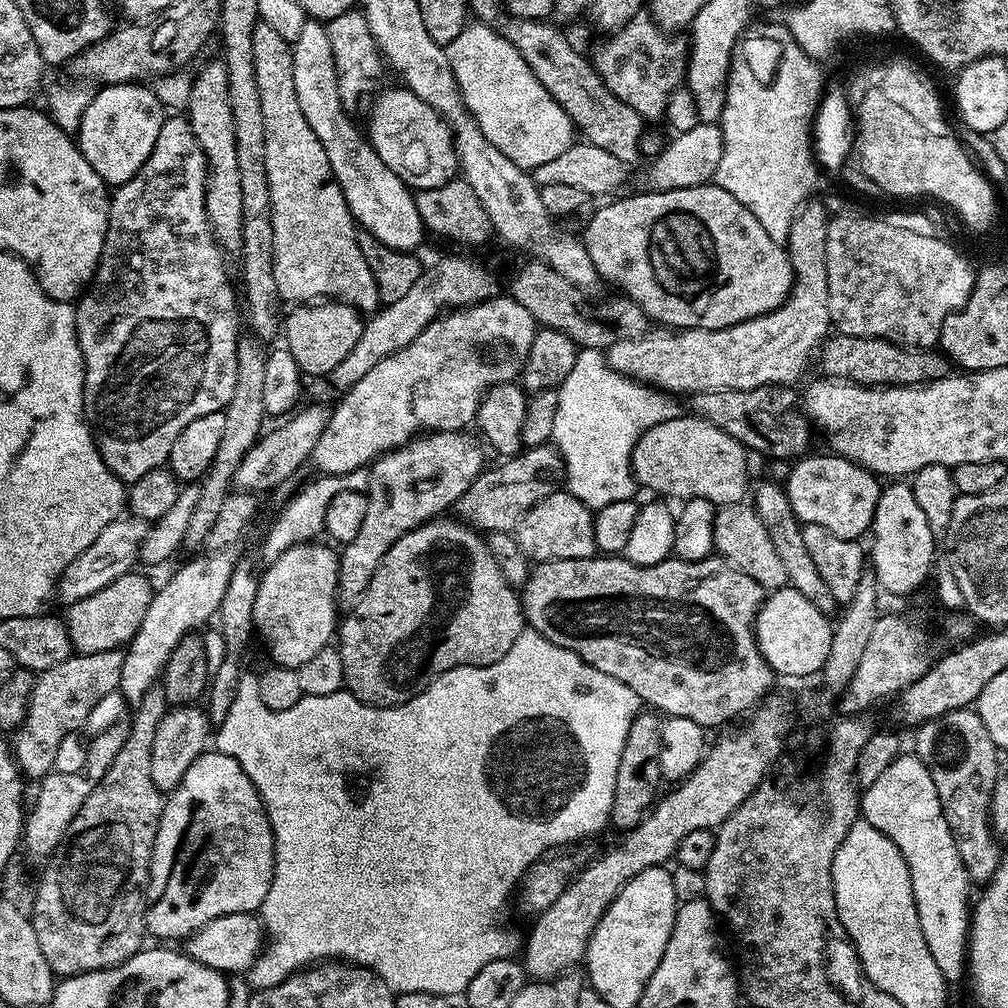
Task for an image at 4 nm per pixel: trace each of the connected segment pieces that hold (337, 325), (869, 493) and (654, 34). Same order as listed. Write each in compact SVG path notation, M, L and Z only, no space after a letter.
M331 298L323 302L304 302L282 320L283 343L294 354L294 362L298 362L301 373L308 376L327 377L354 350L358 338L362 334L365 321L361 313L352 305Z
M805 455L791 465L793 468L788 476L786 491L793 514L801 525L822 526L838 538L860 540L863 532L865 535L872 527L882 491L881 481L869 468L863 468L844 456L812 455Z
M648 14L633 16L609 36L612 37L597 46L596 53L591 53L590 59L592 65L596 67L596 73L602 78L602 82L606 82L610 94L614 94L619 100L630 105L645 122L662 119L672 95L676 92L676 87L679 84L681 87L685 83L690 51L689 41L685 37L684 40L680 37L683 35L669 34Z

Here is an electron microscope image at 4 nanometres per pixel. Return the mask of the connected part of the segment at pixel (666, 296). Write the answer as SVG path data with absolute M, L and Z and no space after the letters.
M714 182L689 188L675 188L665 192L647 191L640 192L637 196L624 196L621 200L614 201L613 204L602 205L589 218L588 225L584 228L584 236L582 235L582 243L586 254L590 254L590 262L600 275L601 281L607 282L609 280L610 283L617 284L620 287L617 289L623 295L629 296L635 304L642 306L642 310L647 313L651 321L658 320L662 323L659 325L667 326L672 330L685 328L718 330L719 328L729 328L738 322L746 322L764 316L767 312L773 312L778 306L787 302L788 295L792 292L794 279L792 259L789 258L785 245L774 242L774 239L766 234L766 230L762 230L762 222L758 222L758 218L754 218L754 214L750 214L750 210L746 210L746 206L742 202L738 202L738 198L734 198L734 194L722 190Z

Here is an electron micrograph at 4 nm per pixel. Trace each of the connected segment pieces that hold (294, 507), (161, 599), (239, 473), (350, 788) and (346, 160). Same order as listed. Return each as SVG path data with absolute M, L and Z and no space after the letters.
M349 474L346 476L313 475L309 484L298 487L291 493L286 504L279 509L280 514L264 536L264 545L260 548L260 556L265 565L273 564L286 550L290 550L299 544L306 544L317 539L316 535L324 532L326 522L326 510L330 510L330 502L342 494L342 490L354 490L364 492L368 486L368 476L364 474Z
M237 547L222 551L206 552L178 569L176 574L153 593L146 617L143 618L138 634L124 652L119 692L127 705L136 707L155 682L169 660L174 647L189 632L202 628L211 617L217 615L228 582L240 559Z
M320 404L302 408L280 422L285 422L285 424L280 424L277 428L272 429L269 427L257 440L255 446L248 451L246 458L242 460L236 471L234 484L237 489L257 494L263 494L264 491L267 493L284 481L291 481L292 475L309 461L313 446L317 444L322 430L328 424L330 412L327 407L324 408Z
M525 630L516 639L514 646L510 646L508 653L498 662L488 664L484 668L464 664L460 668L450 670L439 676L425 692L419 692L413 700L408 700L405 704L396 704L393 708L373 708L370 704L363 704L353 692L341 690L334 694L322 694L321 696L303 695L297 704L290 706L290 710L270 710L270 706L266 706L266 702L262 702L262 698L258 694L259 681L260 677L256 674L253 676L244 674L240 677L238 694L234 694L234 706L230 706L230 714L226 714L226 718L214 732L215 751L234 758L234 762L238 762L242 766L242 770L246 770L250 782L254 782L254 786L264 803L264 809L268 812L268 820L272 823L272 836L276 839L276 857L274 858L274 874L270 882L270 894L266 894L262 906L258 909L258 916L266 933L266 947L262 954L257 957L256 963L246 972L249 985L256 990L278 986L278 982L282 982L293 972L299 972L301 968L307 968L317 962L328 962L333 958L339 958L349 964L359 964L362 968L372 969L396 994L429 992L449 998L459 997L470 986L470 978L474 978L474 974L478 974L478 970L482 970L482 966L486 966L486 962L511 957L515 953L512 951L516 947L516 951L521 947L521 937L519 940L510 929L492 927L495 926L500 911L507 906L512 891L515 888L517 891L518 885L523 881L524 873L545 854L551 853L553 850L563 849L565 846L572 846L568 844L574 843L575 840L584 840L587 836L602 831L604 827L606 829L609 827L612 819L612 803L614 802L614 782L618 778L618 758L622 758L622 746L626 746L626 734L630 730L630 722L634 722L634 718L642 710L642 701L638 698L638 694L634 694L634 690L630 690L630 686L618 682L618 678L610 678L610 674L602 674L602 670L594 670L594 666L586 663L577 652L566 650L562 646L550 642L545 636L539 636L537 632L531 630Z
M311 18L305 19L302 31L298 33L298 38L291 41L292 57L294 58L294 91L298 93L298 106L302 109L302 114L306 117L306 122L310 122L310 130L314 130L314 135L318 137L318 142L322 142L322 150L326 150L326 158L330 158L330 170L334 174L334 178L338 182L338 186L342 190L342 194L346 198L346 206L350 210L353 220L363 231L374 234L376 238L383 245L390 246L391 249L398 249L400 251L415 251L426 235L426 229L422 218L418 214L418 206L416 205L416 197L413 189L409 188L407 184L402 182L402 178L398 178L398 174L394 174L394 170L390 170L390 166L386 166L386 162L382 162L382 158L378 158L378 154L368 143L367 135L363 131L356 129L356 124L351 120L349 113L342 106L342 98L338 98L338 80L336 78L336 71L334 70L334 50L330 50L330 34L327 27L321 21Z

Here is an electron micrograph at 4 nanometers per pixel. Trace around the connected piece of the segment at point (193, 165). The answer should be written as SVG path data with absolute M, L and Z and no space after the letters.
M172 114L172 115L169 115L169 116L168 116L168 117L167 117L167 118L166 118L166 119L165 119L165 120L164 120L164 121L163 121L163 122L162 122L162 126L161 126L161 127L160 127L160 129L159 129L159 130L158 130L158 138L157 138L157 139L156 139L156 141L155 141L155 142L154 142L154 150L150 150L150 158L146 158L146 162L145 162L145 163L144 163L144 164L143 164L143 166L142 166L142 167L141 167L141 168L139 168L139 169L138 169L138 170L137 170L137 171L136 171L136 173L135 173L135 174L134 174L134 178L130 178L130 179L129 179L129 180L128 180L128 181L126 181L126 183L124 183L124 184L121 184L121 185L119 185L119 187L117 187L117 188L116 188L116 189L115 189L115 191L113 191L113 192L112 192L112 193L111 193L111 196L110 196L110 203L109 203L109 206L108 206L108 229L107 229L107 230L106 230L106 238L105 238L105 239L104 239L104 245L103 245L103 246L102 246L102 254L101 254L101 255L100 255L100 264L99 264L99 266L98 266L98 267L97 267L97 268L96 268L96 274L95 274L95 277L94 277L94 279L93 279L93 281L92 281L92 283L91 283L91 285L90 285L90 287L89 287L89 288L88 288L88 289L87 289L87 291L85 291L85 292L84 292L84 293L83 293L83 295L81 295L81 296L80 296L80 297L79 297L79 299L77 299L77 300L76 300L76 301L75 301L75 304L74 304L74 307L75 307L75 309L76 309L76 333L77 333L77 334L78 334L78 346L79 346L79 347L80 347L80 349L81 349L81 350L82 350L82 358L83 358L83 359L84 359L84 415L85 415L85 416L87 416L87 417L88 417L88 423L89 423L89 425L90 425L90 427L91 427L91 429L92 429L92 431L93 431L93 433L94 433L94 435L95 435L95 437L96 437L96 449L97 449L97 450L98 450L98 451L99 451L99 452L100 452L100 454L101 454L101 456L103 456L103 457L104 457L104 461L105 461L105 462L106 462L106 466L107 466L107 467L108 467L108 469L109 469L109 470L110 470L110 471L111 471L111 472L112 472L112 473L114 473L114 474L115 474L115 475L116 475L116 476L117 476L117 478L118 478L118 479L119 479L119 480L122 480L122 481L124 481L124 483L125 483L125 485L128 485L128 486L130 486L130 485L131 485L131 484L133 484L133 483L134 483L134 482L135 482L135 481L136 481L136 480L137 480L137 479L138 479L138 478L142 478L142 474L150 474L150 470L154 470L154 469L155 469L155 468L162 468L162 467L165 467L165 465L167 465L167 463L168 463L168 455L169 455L169 454L170 454L170 446L174 446L174 438L178 438L178 434L179 434L179 433L180 433L180 431L182 431L182 429L183 429L183 428L185 428L185 426L187 426L187 424L189 424L189 423L190 423L190 422L194 422L194 418L202 418L202 414L210 414L210 413L211 413L211 412L223 412L223 410L224 410L224 407L225 407L225 406L227 406L227 404L228 404L228 403L229 403L229 402L230 402L230 394L234 394L234 382L235 382L235 381L236 381L236 379L237 379L237 378L238 378L238 341L240 341L240 337L241 337L241 335L242 335L242 329L240 329L240 322L241 322L241 326L242 326L242 312L241 312L241 309L240 309L240 308L239 308L239 307L238 307L238 309L236 309L236 294L237 294L237 298L238 298L238 292L237 292L237 289L236 289L236 292L235 292L235 290L234 290L234 289L232 289L232 280L231 280L231 278L230 278L230 277L228 277L228 268L227 268L227 266L226 266L226 265L224 265L224 259L226 259L226 256L225 256L225 253L224 253L224 252L223 252L223 251L222 251L222 249L221 249L221 247L220 247L220 245L219 245L219 244L217 244L217 243L216 243L216 237L215 237L215 236L213 236L213 235L212 235L212 223L210 223L210 222L209 222L209 221L208 221L208 214L207 214L207 210L206 210L206 190L207 190L207 189L208 189L208 159L207 159L207 158L205 158L205 157L204 157L204 151L203 151L203 150L202 150L202 146L201 146L201 145L200 145L200 143L199 143L199 142L198 142L198 138L197 138L197 137L196 137L196 135L195 135L195 134L194 134L194 130L193 130L193 129L192 129L192 128L191 128L191 126L189 126L189 124L188 124L188 122L187 122L187 119L185 119L185 117L184 117L184 116L183 116L183 115L180 115L180 114Z

